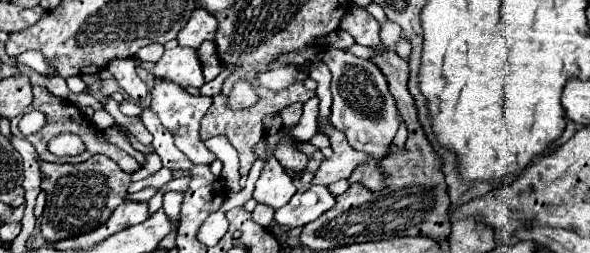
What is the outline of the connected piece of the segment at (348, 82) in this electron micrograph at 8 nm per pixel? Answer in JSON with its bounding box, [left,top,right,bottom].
[321,49,399,193]

